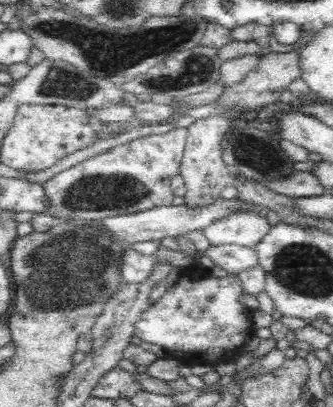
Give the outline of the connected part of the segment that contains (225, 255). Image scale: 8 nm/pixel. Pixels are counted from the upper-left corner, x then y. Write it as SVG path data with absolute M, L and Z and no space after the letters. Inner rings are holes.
M238 245L211 246L203 252L215 265L228 274L237 274L260 266L260 257L254 247Z

